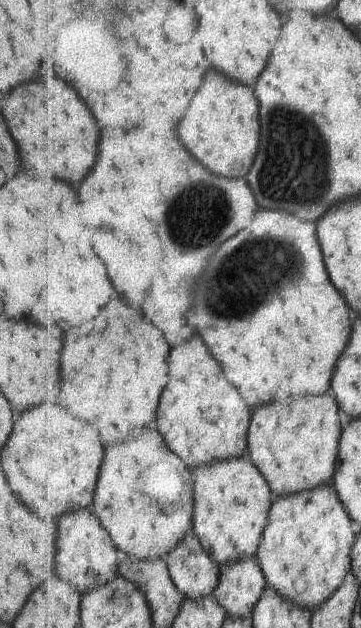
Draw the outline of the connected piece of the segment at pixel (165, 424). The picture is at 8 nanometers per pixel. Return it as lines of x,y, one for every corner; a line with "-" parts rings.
192,338
172,350
170,386
164,390
158,408
158,430
191,470
248,453
250,420
250,408
242,400
238,388
228,382
222,365
212,358
202,338

